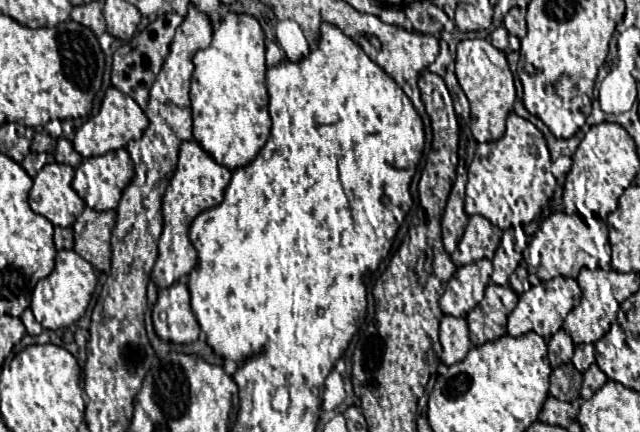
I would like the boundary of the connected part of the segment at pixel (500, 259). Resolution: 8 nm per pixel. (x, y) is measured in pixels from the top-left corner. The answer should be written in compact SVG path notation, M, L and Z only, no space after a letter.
M523 226L511 227L503 232L501 242L492 259L493 274L491 280L501 286L508 284L509 276L519 266L527 247L528 240Z

